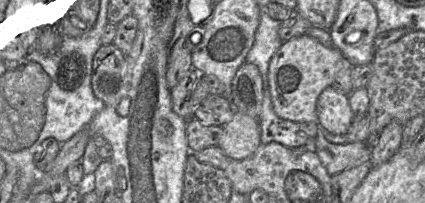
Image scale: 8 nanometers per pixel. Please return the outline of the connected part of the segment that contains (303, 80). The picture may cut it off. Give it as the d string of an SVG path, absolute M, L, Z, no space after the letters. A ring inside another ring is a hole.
M303 34L283 42L271 58L268 70L268 83L271 101L276 115L282 119L296 123L318 123L318 117L316 114L316 102L318 96L326 87L332 85L335 74L340 68L342 58L345 57L340 50L334 46L324 46L317 39L307 34Z

